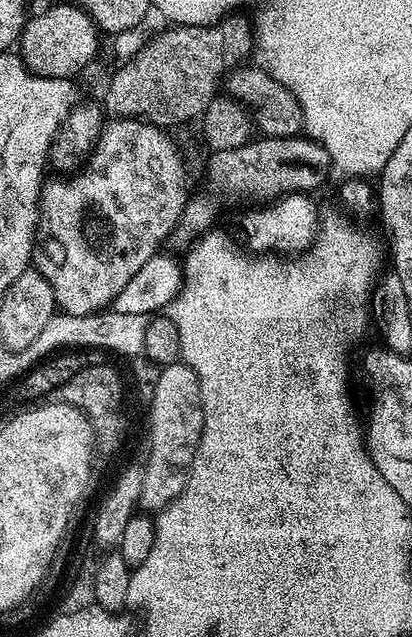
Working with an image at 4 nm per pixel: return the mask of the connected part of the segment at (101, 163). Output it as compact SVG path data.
M118 117L111 121L113 122L106 121L104 123L102 132L97 138L97 146L93 149L93 153L89 155L83 168L78 169L72 176L57 176L54 182L46 181L41 188L39 199L40 237L36 239L31 262L47 280L47 284L51 284L53 295L57 301L57 310L63 314L83 316L84 314L96 314L104 311L112 303L113 298L119 296L119 292L123 292L123 288L127 288L127 280L131 280L131 276L135 276L135 272L139 272L139 268L143 263L162 249L161 241L172 235L174 228L181 221L182 214L185 213L185 203L187 201L187 193L185 194L185 162L181 159L176 144L165 135L168 133L162 127L142 120L140 117Z

